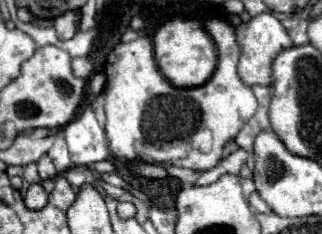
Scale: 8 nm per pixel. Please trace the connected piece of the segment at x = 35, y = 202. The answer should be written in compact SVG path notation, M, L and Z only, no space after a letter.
M30 184L28 192L26 192L26 196L24 196L24 204L26 204L30 210L40 210L40 208L44 208L46 200L48 200L48 194L46 194L46 190L42 188L42 184Z

